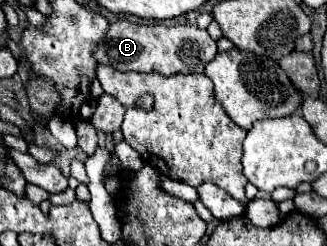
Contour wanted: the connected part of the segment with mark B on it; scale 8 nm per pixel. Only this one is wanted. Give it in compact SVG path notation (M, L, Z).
M125 19L109 23L109 31L103 43L95 49L93 57L101 65L111 65L117 71L157 71L165 77L177 73L203 73L205 65L217 55L217 45L207 31L191 27L183 39L183 25L139 25Z

